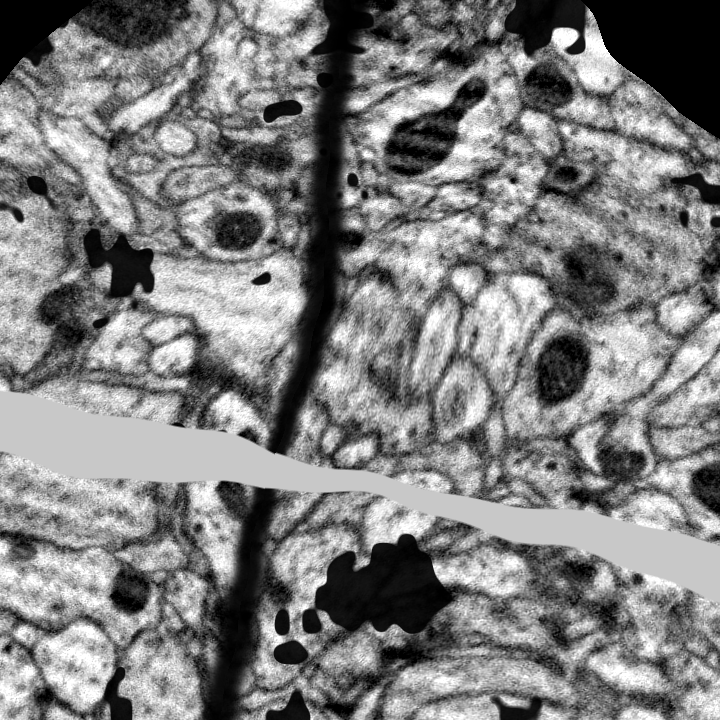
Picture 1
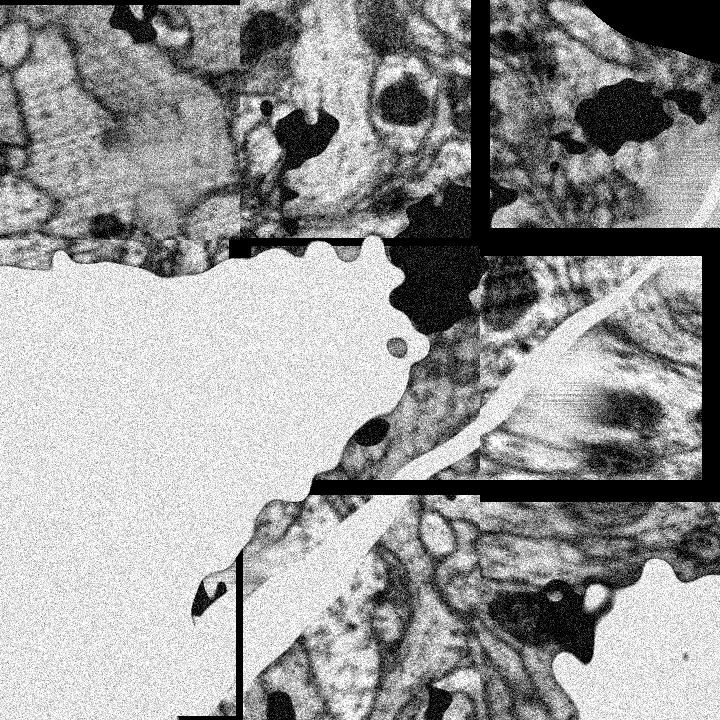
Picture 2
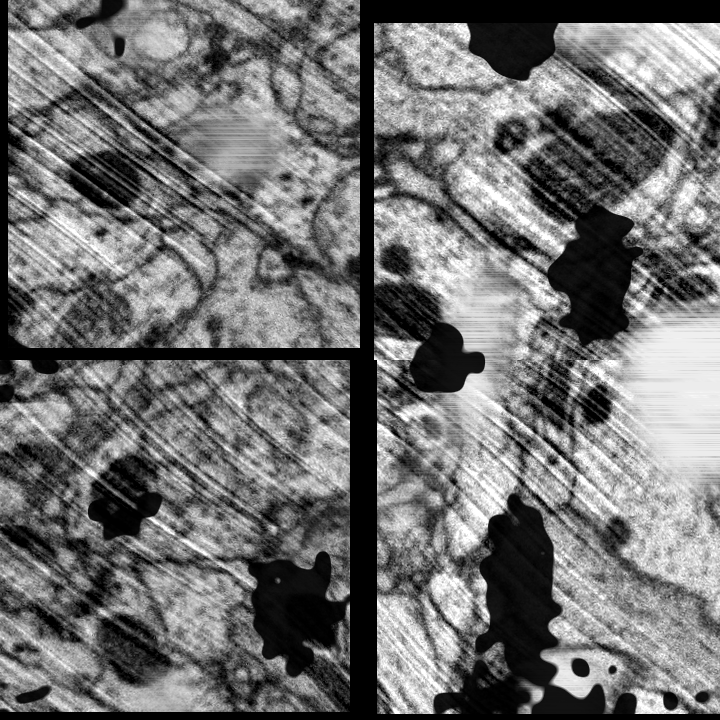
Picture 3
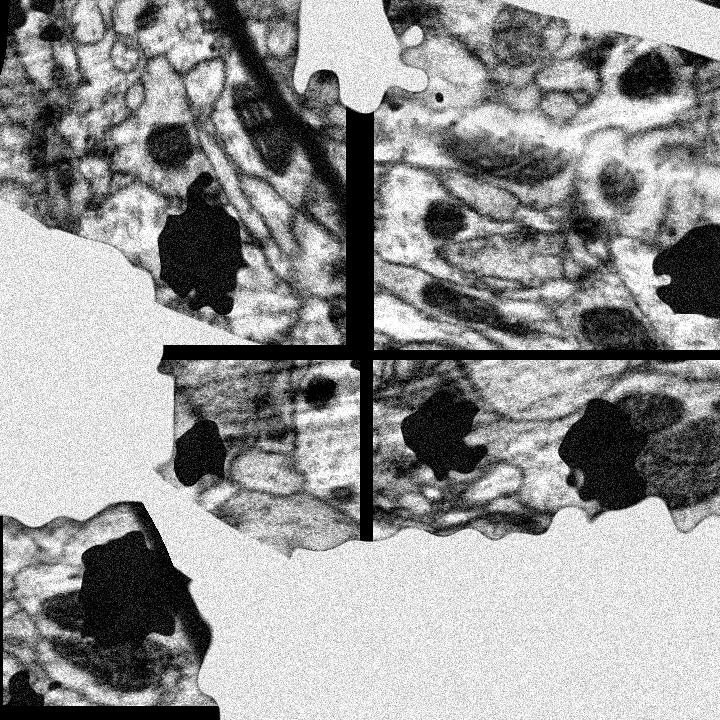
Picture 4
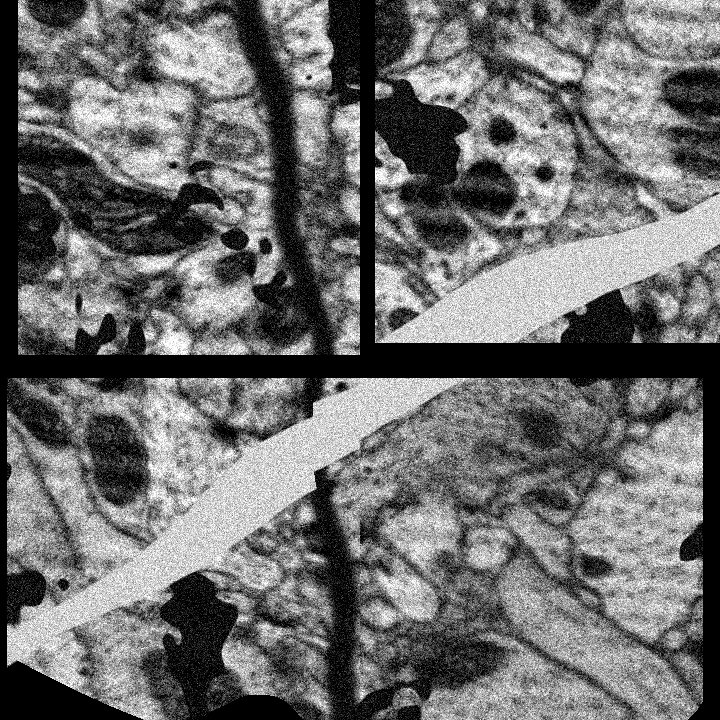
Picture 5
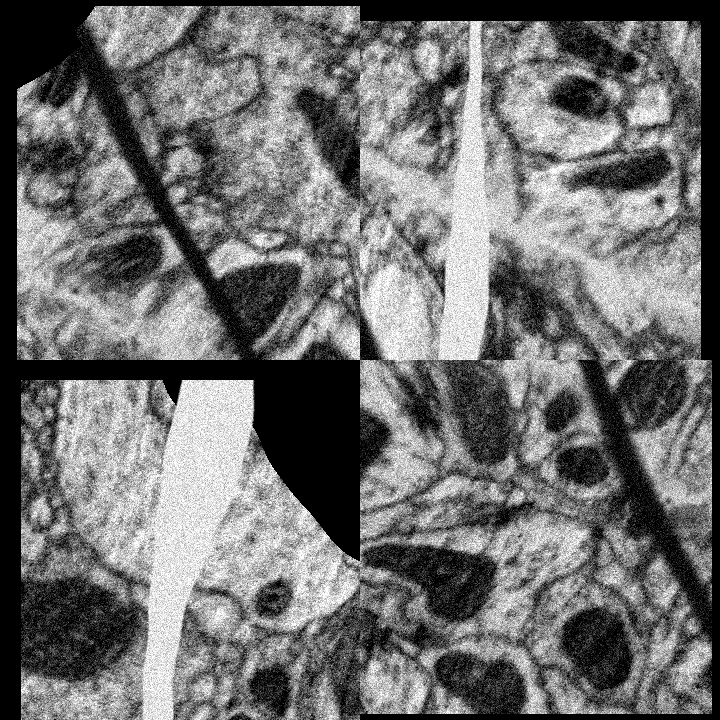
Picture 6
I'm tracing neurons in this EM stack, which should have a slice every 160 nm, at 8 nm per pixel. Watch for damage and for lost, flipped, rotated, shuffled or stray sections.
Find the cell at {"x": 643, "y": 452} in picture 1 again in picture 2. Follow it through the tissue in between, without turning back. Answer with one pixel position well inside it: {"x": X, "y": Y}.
{"x": 473, "y": 681}

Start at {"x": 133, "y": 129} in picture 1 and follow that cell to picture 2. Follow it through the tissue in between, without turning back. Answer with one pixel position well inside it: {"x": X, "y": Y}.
{"x": 591, "y": 26}

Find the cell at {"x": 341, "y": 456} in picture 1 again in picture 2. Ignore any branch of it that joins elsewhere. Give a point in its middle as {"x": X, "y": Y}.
{"x": 351, "y": 455}

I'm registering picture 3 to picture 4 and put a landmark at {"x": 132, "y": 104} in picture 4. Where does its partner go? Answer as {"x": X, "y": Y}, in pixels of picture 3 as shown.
{"x": 45, "y": 130}

